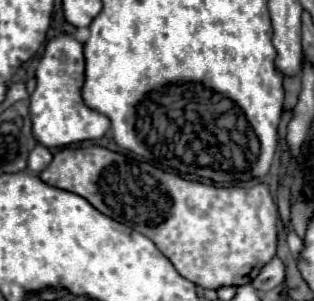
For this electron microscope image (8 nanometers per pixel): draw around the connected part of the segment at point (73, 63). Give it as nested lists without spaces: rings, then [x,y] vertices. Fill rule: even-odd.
[[[69,33],[55,35],[47,45],[45,53],[35,71],[37,87],[31,95],[31,121],[33,121],[33,137],[45,147],[63,147],[79,141],[91,141],[105,135],[111,121],[89,109],[81,99],[81,89],[85,83],[85,55],[83,45]]]

